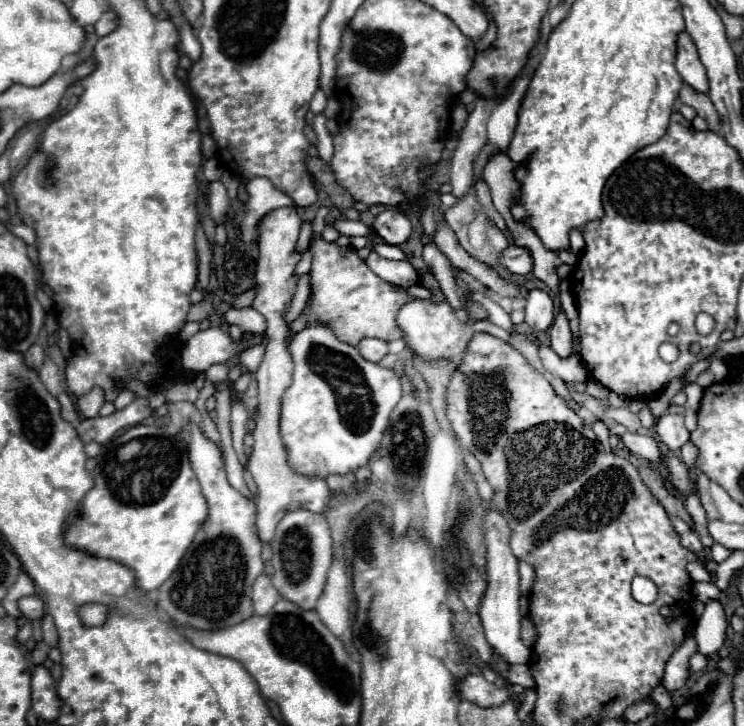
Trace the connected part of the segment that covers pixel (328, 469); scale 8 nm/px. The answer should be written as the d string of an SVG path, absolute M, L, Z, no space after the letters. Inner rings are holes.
M325 323L307 325L303 331L295 333L289 343L289 351L293 355L295 371L293 383L285 391L281 407L281 435L289 449L289 465L297 473L315 475L321 479L325 479L329 473L345 475L367 465L369 457L381 443L383 431L387 429L389 413L401 399L399 377L391 369L363 359L357 347L339 341ZM335 365L339 365L339 373L335 373ZM325 377L355 377L363 379L363 383L369 387L369 405L359 407L357 421L341 419L335 389Z

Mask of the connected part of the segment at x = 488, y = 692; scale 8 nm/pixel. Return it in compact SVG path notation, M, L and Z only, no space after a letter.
M467 675L459 687L459 695L479 707L497 707L511 697L505 687L489 683L483 675Z

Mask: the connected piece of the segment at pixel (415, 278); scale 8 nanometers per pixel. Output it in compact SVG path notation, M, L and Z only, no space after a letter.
M375 251L369 253L369 257L365 259L365 263L385 281L399 285L399 287L411 287L417 285L421 281L419 271L411 265L411 261L391 261L391 259L383 259L379 257Z

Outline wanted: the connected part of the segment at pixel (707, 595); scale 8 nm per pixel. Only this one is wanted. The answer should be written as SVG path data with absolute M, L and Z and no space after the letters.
M695 583L695 585L693 585L693 595L697 595L697 599L699 599L701 603L705 603L705 601L709 601L709 599L717 599L719 593L721 593L721 591L717 589L715 583Z

